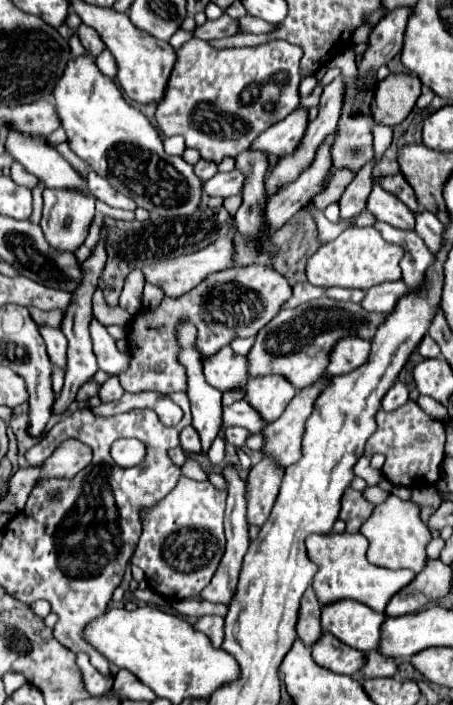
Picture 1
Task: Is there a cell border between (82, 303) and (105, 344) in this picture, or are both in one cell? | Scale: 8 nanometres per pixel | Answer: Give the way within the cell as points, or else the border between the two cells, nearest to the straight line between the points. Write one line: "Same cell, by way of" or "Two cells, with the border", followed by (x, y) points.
Two cells, with the border (93, 317), (93, 320), (91, 321), (91, 323), (89, 323), (90, 346), (94, 351), (94, 356), (96, 356), (97, 358), (99, 369)

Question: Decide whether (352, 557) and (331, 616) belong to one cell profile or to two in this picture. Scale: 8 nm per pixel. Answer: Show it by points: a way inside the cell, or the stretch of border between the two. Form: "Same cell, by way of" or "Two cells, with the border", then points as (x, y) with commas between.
Two cells, with the border (321, 607), (339, 602), (340, 600), (356, 600), (356, 602), (361, 602), (376, 612), (384, 613)

